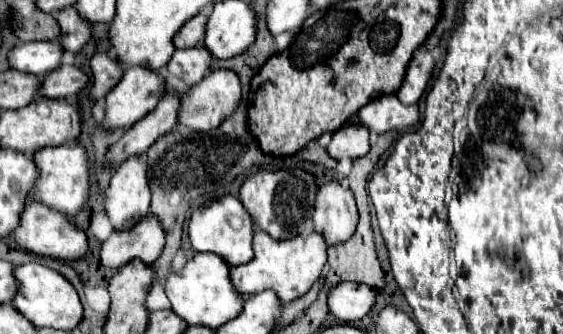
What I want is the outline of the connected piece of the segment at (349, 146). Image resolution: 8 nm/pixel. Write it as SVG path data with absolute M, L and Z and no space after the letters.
M347 123L333 133L333 139L327 145L327 151L335 159L363 157L371 147L369 135L371 135L371 131L367 127L363 127L361 123Z

